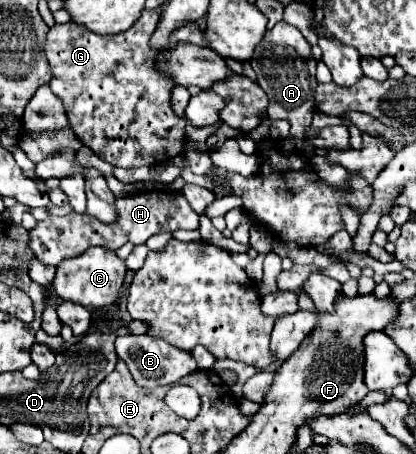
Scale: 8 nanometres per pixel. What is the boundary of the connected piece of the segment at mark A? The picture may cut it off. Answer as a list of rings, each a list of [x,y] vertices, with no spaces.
[[[277,22],[271,30],[267,30],[263,42],[259,44],[259,50],[255,50],[251,58],[251,68],[257,74],[257,82],[269,98],[269,108],[267,108],[269,118],[289,120],[293,138],[303,136],[303,130],[311,124],[315,112],[315,104],[313,104],[313,94],[317,86],[315,64],[317,60],[311,54],[309,42],[295,26],[287,22]]]

